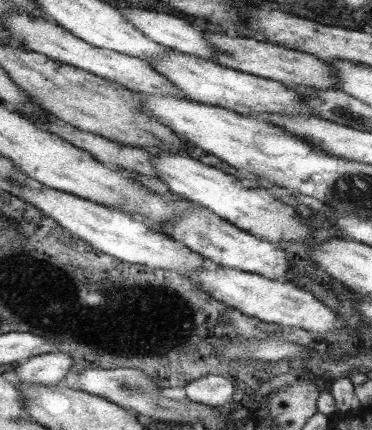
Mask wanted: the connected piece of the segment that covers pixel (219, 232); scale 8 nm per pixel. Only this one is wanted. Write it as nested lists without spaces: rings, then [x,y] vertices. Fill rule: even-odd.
[[[190,201],[190,209],[186,209],[182,215],[172,219],[172,223],[164,229],[163,233],[168,234],[172,240],[186,244],[186,248],[190,248],[196,254],[210,259],[221,267],[235,268],[275,281],[292,280],[286,276],[288,268],[292,265],[288,262],[288,254],[285,250],[235,227],[198,203]]]

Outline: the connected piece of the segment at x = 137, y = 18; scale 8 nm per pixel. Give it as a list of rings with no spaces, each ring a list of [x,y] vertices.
[[[111,1],[111,4],[121,12],[126,21],[138,28],[140,32],[146,33],[150,40],[183,54],[215,61],[215,51],[205,40],[206,36],[202,30],[192,24],[186,24],[186,20],[158,10],[145,10],[145,8],[124,5],[124,2]]]

